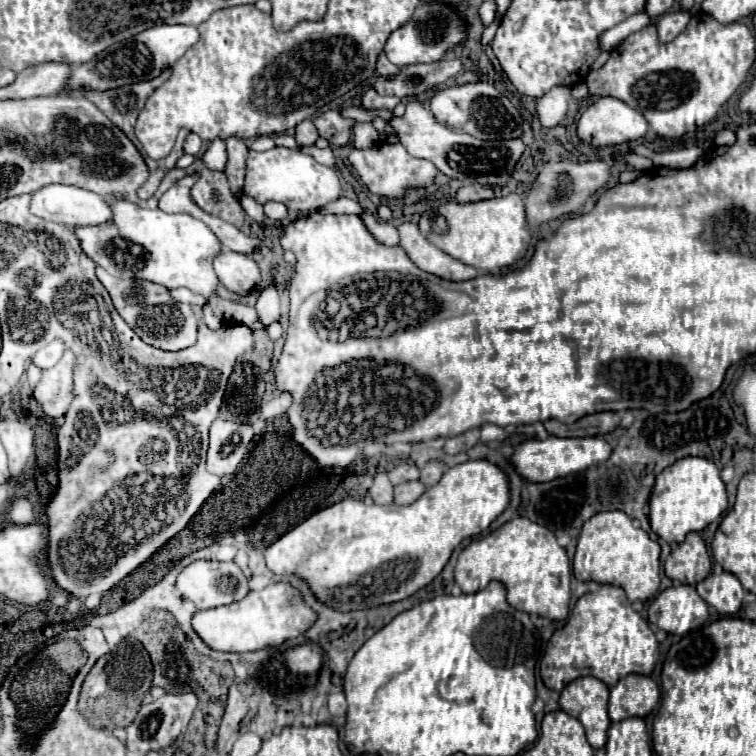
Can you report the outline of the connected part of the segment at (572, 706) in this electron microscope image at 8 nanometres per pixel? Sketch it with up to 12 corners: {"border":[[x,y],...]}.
{"border":[[579,677],[559,707],[581,721],[593,749],[605,747],[609,687]]}

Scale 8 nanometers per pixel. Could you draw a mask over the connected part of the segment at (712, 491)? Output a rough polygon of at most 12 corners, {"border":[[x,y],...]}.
{"border":[[685,457],[657,475],[653,533],[681,543],[727,509],[713,461]]}

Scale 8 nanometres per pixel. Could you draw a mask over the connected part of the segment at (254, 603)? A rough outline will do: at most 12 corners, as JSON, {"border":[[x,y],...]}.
{"border":[[291,583],[193,617],[217,651],[259,651],[317,621]]}

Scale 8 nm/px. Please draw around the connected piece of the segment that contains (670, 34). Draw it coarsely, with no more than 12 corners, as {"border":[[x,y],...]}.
{"border":[[687,11],[665,13],[657,19],[661,43],[673,41],[689,23]]}

